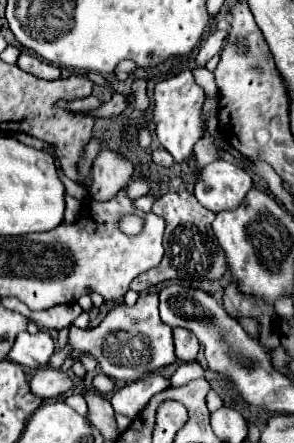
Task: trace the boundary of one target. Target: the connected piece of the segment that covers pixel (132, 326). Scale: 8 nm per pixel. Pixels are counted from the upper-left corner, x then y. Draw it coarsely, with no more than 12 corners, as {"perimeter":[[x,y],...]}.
{"perimeter":[[159,294],[117,304],[101,326],[69,328],[51,356],[91,354],[113,380],[135,382],[177,362]]}

